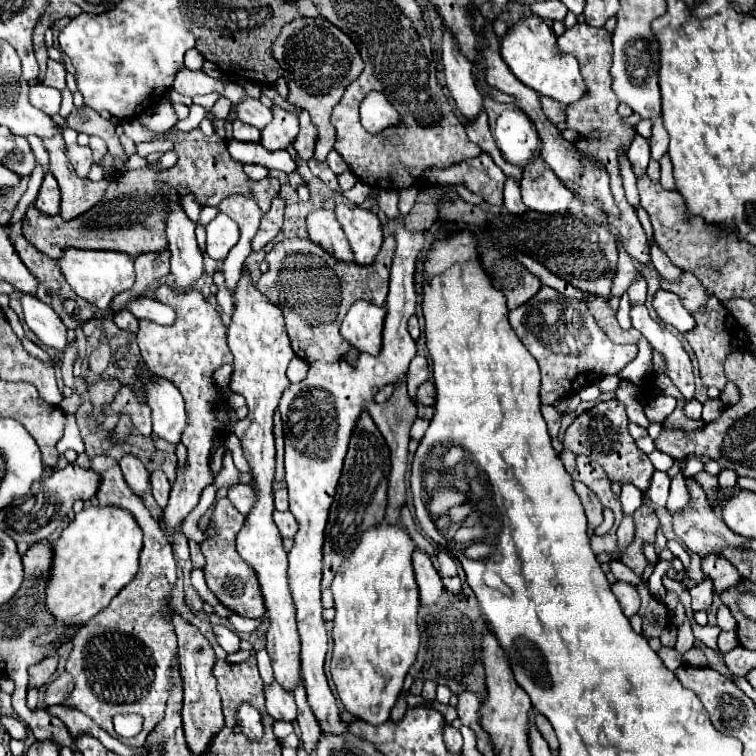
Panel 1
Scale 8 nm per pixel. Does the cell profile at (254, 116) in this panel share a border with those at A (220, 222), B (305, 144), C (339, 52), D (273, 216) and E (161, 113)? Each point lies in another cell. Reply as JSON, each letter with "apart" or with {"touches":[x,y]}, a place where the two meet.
{"A":"apart","B":"apart","C":"apart","D":"apart","E":"apart"}

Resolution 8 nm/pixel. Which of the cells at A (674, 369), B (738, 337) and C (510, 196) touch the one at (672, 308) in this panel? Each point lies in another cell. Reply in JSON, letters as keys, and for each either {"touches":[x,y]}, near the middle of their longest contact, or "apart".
{"A":{"touches":[667,326]},"B":{"touches":[695,323]},"C":"apart"}

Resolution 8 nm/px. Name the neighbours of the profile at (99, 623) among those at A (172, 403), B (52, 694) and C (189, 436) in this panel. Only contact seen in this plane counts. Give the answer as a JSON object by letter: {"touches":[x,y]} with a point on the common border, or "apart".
{"A":"apart","B":{"touches":[74,683]},"C":{"touches":[172,549]}}

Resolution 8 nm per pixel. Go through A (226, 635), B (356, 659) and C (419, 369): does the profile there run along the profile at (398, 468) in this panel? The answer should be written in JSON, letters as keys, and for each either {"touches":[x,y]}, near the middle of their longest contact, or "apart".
{"A":"apart","B":{"touches":[391,524]},"C":{"touches":[407,390]}}

